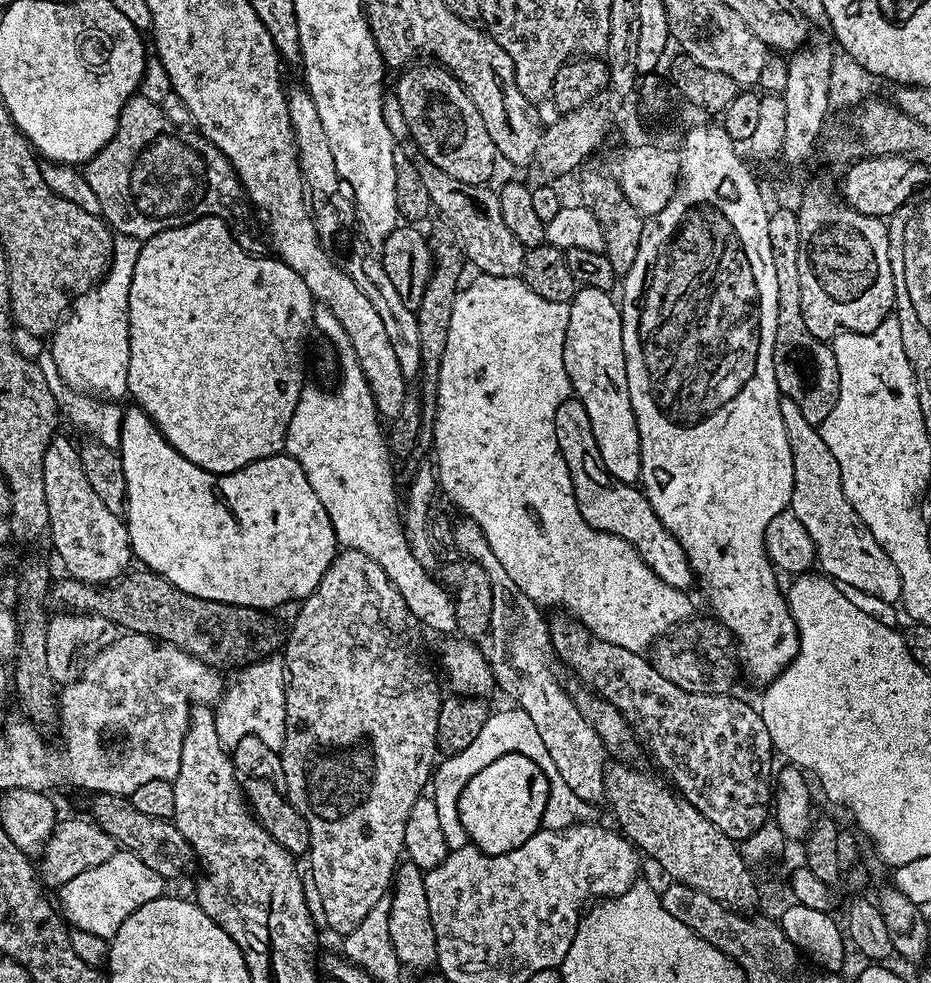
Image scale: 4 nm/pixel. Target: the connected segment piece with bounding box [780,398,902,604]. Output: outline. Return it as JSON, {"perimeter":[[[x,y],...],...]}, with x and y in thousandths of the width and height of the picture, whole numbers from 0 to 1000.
{"perimeter":[[[839,406],[838,416],[840,429],[844,433],[844,446],[849,446],[849,462],[853,466],[853,498],[849,519],[861,535],[866,535],[870,547],[874,547],[880,581],[912,599],[921,598],[954,614],[963,613],[969,588],[960,572],[956,572],[952,560],[947,560],[926,527],[922,527],[917,515],[913,515],[904,498],[904,478],[900,478],[900,469],[896,462],[892,462],[892,454],[883,450],[880,434],[866,429],[865,422],[852,407]]]}

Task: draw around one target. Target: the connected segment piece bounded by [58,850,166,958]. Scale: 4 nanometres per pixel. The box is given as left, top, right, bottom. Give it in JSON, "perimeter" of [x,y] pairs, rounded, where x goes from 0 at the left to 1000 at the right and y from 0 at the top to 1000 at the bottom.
{"perimeter":[[[132,865],[114,873],[110,881],[101,881],[101,885],[88,885],[84,893],[75,893],[75,897],[63,904],[62,910],[70,937],[78,945],[87,944],[90,947],[81,949],[82,968],[91,975],[115,974],[117,961],[114,958],[125,951],[127,942],[131,942],[131,938],[135,938],[135,934],[140,934],[140,930],[144,930],[144,926],[148,926],[157,918],[177,910],[176,902],[178,896],[175,891],[161,885],[161,881],[157,881],[157,877],[153,877],[153,873],[148,873],[143,867]]]}

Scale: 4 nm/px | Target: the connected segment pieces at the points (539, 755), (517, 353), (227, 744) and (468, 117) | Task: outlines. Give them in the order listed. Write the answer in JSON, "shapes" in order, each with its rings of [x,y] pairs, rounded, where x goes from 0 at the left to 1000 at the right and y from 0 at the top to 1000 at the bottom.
{"shapes":[[[[556,718],[549,719],[541,720],[538,724],[530,723],[524,729],[522,739],[518,739],[518,743],[513,746],[513,751],[509,751],[509,755],[505,755],[505,759],[501,759],[501,763],[487,769],[477,769],[467,778],[466,788],[462,793],[462,809],[466,820],[470,820],[470,833],[482,865],[501,863],[505,859],[501,840],[496,840],[496,832],[492,828],[492,816],[496,804],[501,804],[501,796],[505,796],[505,791],[509,791],[509,787],[513,787],[513,783],[522,783],[522,779],[526,779],[526,775],[549,765],[556,765],[561,769],[568,770],[589,791],[586,822],[583,824],[581,838],[585,845],[598,846],[602,843],[610,843],[614,839],[633,837],[639,833],[639,821],[629,817],[627,813],[623,813],[621,808],[604,795],[604,789],[599,787],[598,779],[595,778],[591,766],[586,764],[586,758],[578,748],[578,742],[574,740],[569,726],[565,726]]],[[[517,278],[512,282],[503,291],[501,289],[490,300],[487,322],[483,323],[482,343],[479,344],[478,359],[475,361],[474,376],[469,385],[469,397],[466,400],[466,406],[468,406],[468,472],[473,475],[473,492],[479,499],[485,501],[487,511],[498,520],[495,522],[502,528],[513,531],[513,535],[518,535],[518,543],[522,543],[522,551],[526,551],[526,560],[531,560],[531,568],[539,572],[544,584],[548,585],[556,598],[575,614],[581,619],[603,614],[606,617],[603,620],[609,621],[649,652],[669,657],[678,663],[691,664],[724,636],[740,630],[747,624],[744,623],[745,616],[739,611],[738,601],[712,594],[700,583],[698,576],[689,568],[683,557],[677,556],[672,550],[660,543],[651,543],[640,537],[635,537],[629,527],[625,527],[621,519],[610,471],[599,454],[599,446],[595,437],[595,421],[599,413],[615,402],[614,386],[610,383],[606,371],[610,309],[591,307],[582,303],[582,299],[574,299],[574,295],[569,295],[569,291],[557,280],[533,281]]],[[[293,665],[285,667],[284,670],[265,677],[259,684],[262,685],[259,686],[258,692],[251,693],[246,700],[244,697],[243,703],[234,712],[236,720],[233,719],[231,721],[232,742],[234,743],[236,758],[248,763],[256,759],[256,755],[260,755],[260,751],[276,749],[281,751],[281,755],[286,755],[286,759],[299,763],[303,759],[305,748],[307,747],[307,710],[305,709],[307,681],[304,666]]],[[[469,63],[444,64],[429,74],[423,98],[431,105],[432,115],[439,125],[439,134],[446,150],[473,173],[495,185],[525,186],[533,171],[535,156],[518,116],[509,112],[509,104],[488,79],[488,75]]]]}

